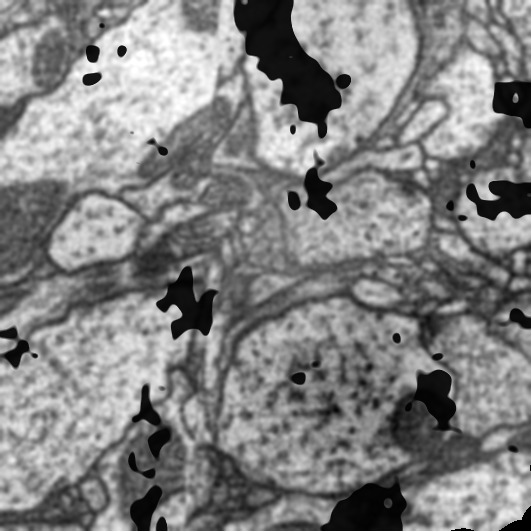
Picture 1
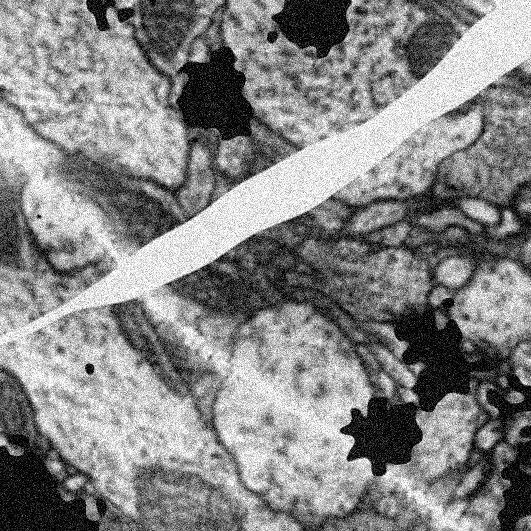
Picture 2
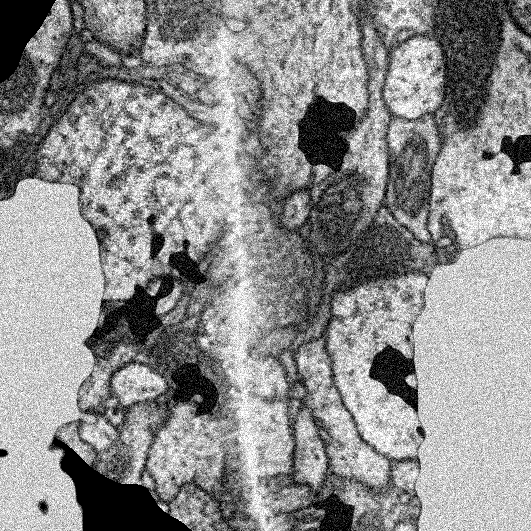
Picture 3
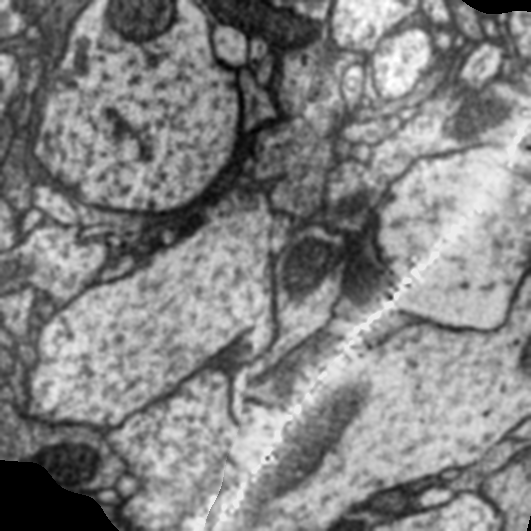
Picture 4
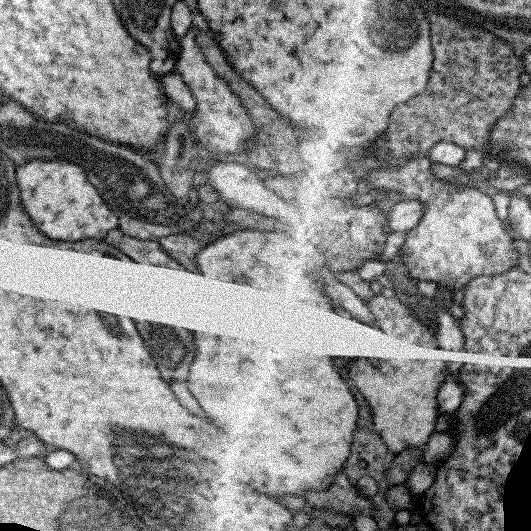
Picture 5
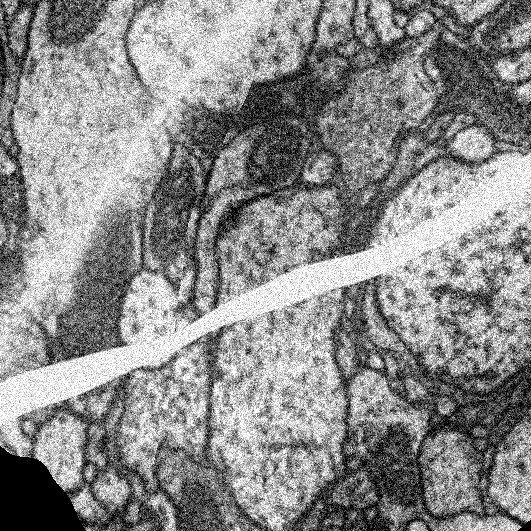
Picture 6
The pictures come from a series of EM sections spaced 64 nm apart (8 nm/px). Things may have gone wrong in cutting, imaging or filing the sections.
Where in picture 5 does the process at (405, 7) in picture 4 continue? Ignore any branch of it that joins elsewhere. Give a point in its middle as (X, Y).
(474, 76)

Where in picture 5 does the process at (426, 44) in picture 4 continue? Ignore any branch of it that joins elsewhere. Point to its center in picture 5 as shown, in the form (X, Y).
(404, 387)

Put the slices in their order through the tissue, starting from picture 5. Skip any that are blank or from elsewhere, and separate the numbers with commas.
5, 2, 1, 3, 6, 4

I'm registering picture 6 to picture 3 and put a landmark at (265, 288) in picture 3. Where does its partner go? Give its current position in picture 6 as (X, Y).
(360, 109)

